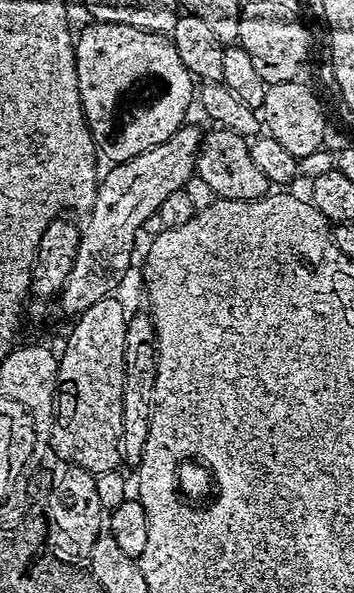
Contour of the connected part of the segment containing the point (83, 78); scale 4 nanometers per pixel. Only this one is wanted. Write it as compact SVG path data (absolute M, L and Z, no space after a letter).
M93 20L91 24L81 33L79 30L74 41L78 91L84 118L88 120L97 150L103 156L105 153L109 162L123 163L142 155L142 151L150 151L150 147L158 147L158 143L166 143L166 139L170 139L170 135L185 124L187 117L184 116L192 105L192 97L194 101L194 77L183 65L173 42L165 34L151 33L126 23Z

